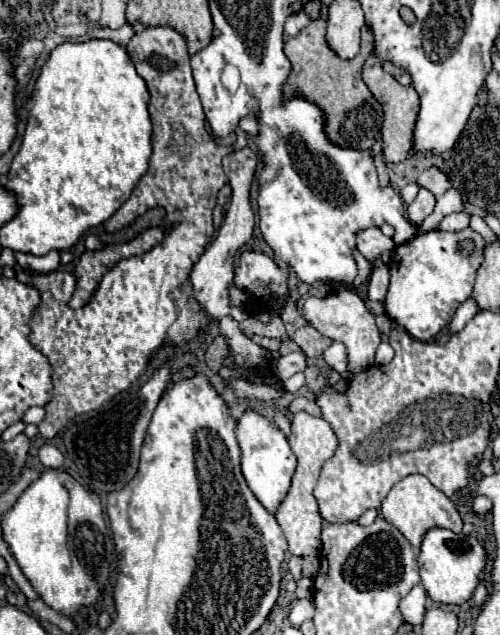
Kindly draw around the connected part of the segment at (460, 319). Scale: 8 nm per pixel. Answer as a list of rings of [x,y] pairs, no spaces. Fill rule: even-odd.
[[[469,298],[469,300],[467,300],[463,306],[459,306],[459,310],[455,312],[455,316],[453,316],[451,324],[449,324],[449,332],[451,332],[451,334],[461,332],[463,326],[477,314],[477,310],[479,310],[479,306],[475,304],[475,300]]]

